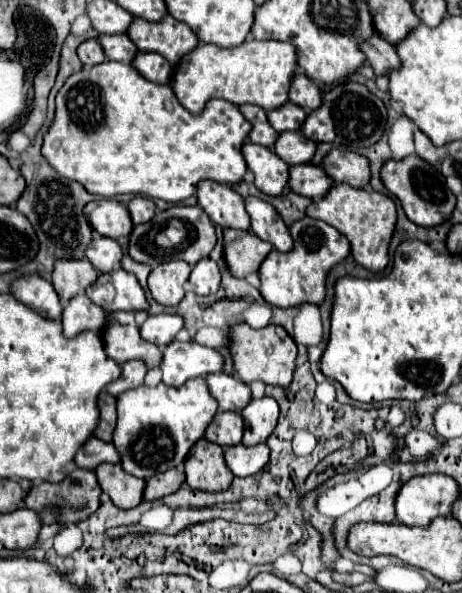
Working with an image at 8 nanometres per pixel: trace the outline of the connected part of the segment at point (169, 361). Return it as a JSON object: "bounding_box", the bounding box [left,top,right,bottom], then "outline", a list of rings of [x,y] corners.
{"bounding_box":[162,340,222,386],"outline":[[[174,340],[162,350],[162,382],[168,386],[182,386],[190,378],[220,372],[222,364],[222,356],[214,348],[200,346],[194,340]]]}

